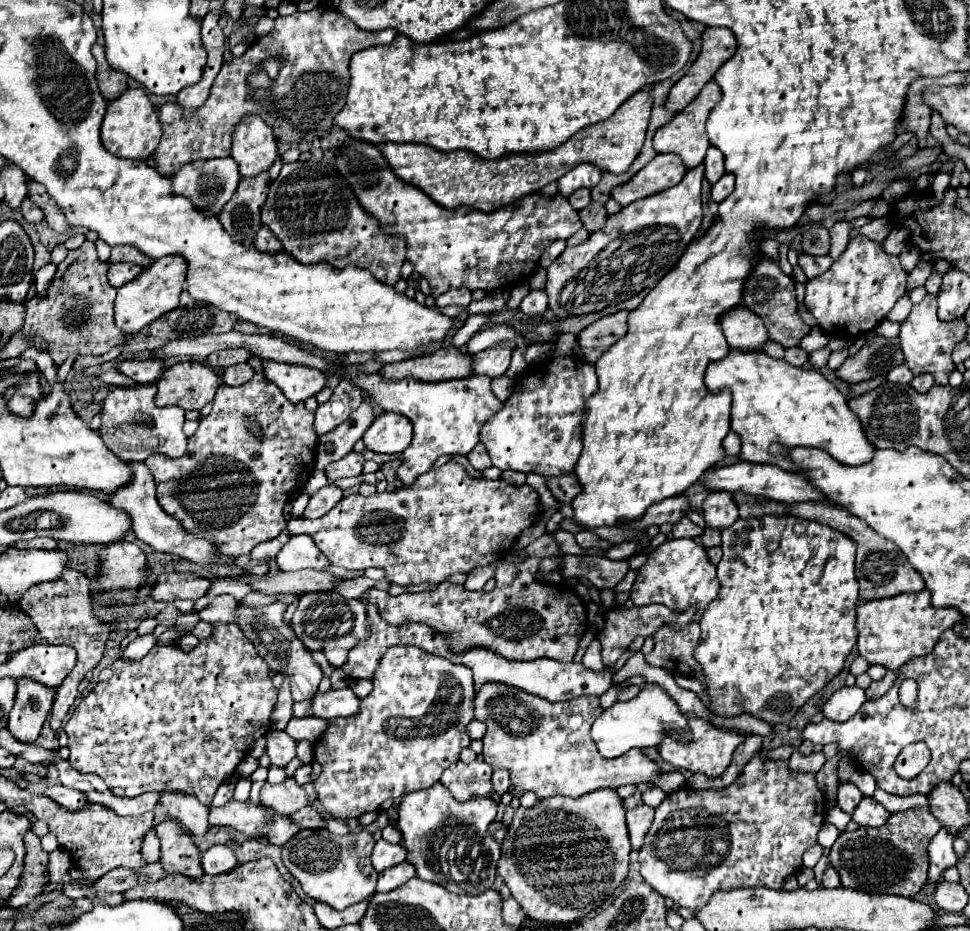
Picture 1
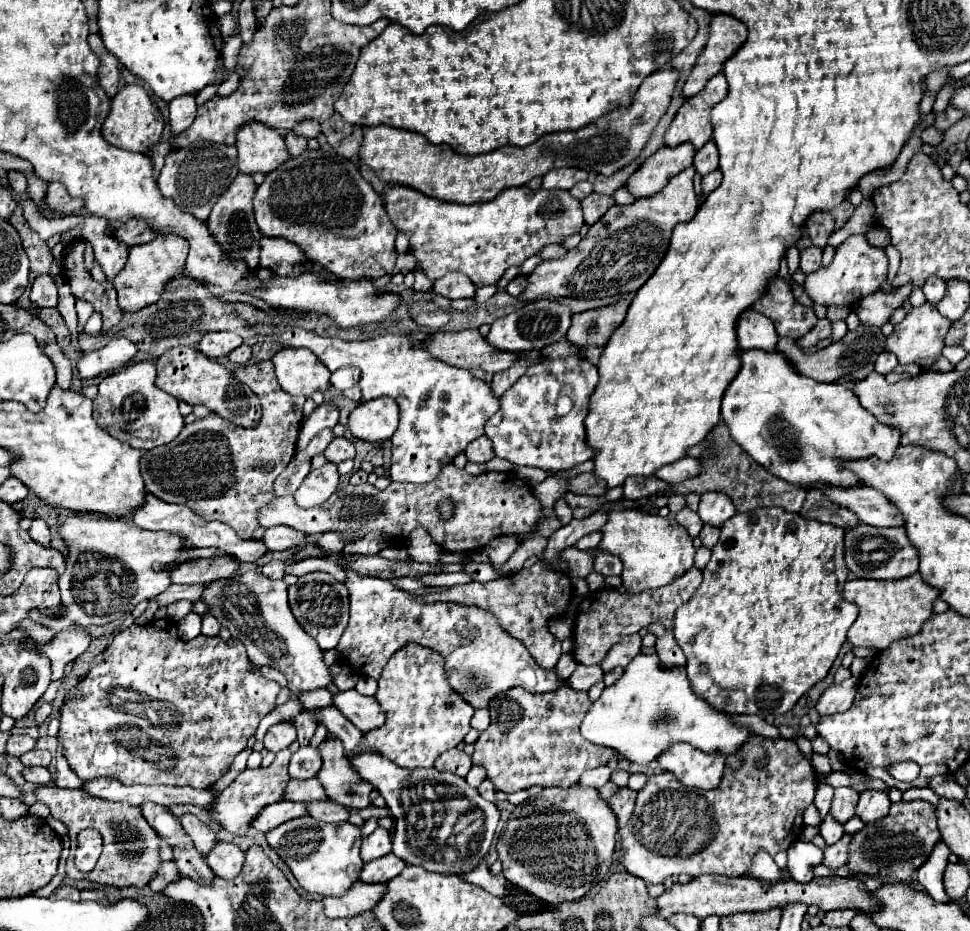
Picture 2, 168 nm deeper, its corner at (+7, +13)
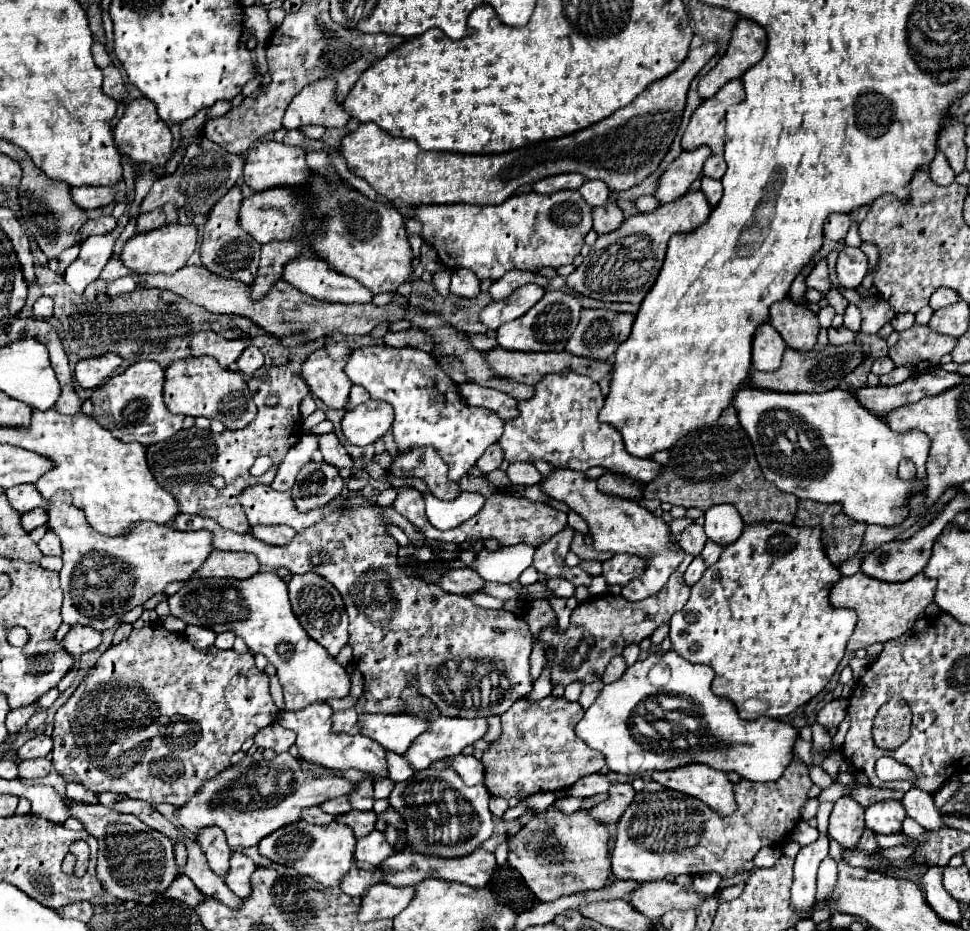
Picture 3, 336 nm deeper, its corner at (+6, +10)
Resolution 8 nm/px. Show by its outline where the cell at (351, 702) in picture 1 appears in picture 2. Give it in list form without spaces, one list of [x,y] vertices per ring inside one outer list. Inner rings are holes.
[[[356,690],[338,692],[334,696],[334,706],[362,732],[380,728],[386,722],[386,714],[376,702],[376,698],[362,696]]]

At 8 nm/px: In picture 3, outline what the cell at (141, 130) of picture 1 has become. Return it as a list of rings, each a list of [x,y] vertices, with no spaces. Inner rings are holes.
[[[141,97],[135,99],[127,105],[123,117],[119,119],[119,123],[115,125],[115,145],[129,155],[135,163],[151,163],[151,165],[165,165],[171,159],[171,145],[173,145],[173,137],[171,131],[167,127],[165,121],[161,121],[161,117],[157,115],[155,105]]]

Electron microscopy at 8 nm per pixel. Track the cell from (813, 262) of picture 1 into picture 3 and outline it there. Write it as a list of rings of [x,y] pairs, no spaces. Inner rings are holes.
[[[819,259],[815,263],[815,267],[811,269],[811,273],[807,275],[807,287],[813,287],[821,293],[825,293],[829,289],[829,271],[827,271],[827,261]]]

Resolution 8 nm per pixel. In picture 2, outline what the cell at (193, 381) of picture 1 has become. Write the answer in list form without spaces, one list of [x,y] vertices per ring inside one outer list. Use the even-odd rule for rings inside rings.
[[[190,346],[170,348],[156,360],[156,366],[158,366],[156,386],[168,392],[170,396],[174,396],[176,400],[182,400],[190,406],[202,404],[212,412],[220,414],[222,418],[226,418],[228,422],[242,428],[252,428],[260,422],[262,412],[260,412],[260,402],[256,394],[248,386],[244,392],[244,384],[236,382],[232,370],[228,370],[224,364],[216,360],[210,360],[200,350],[194,350]]]

